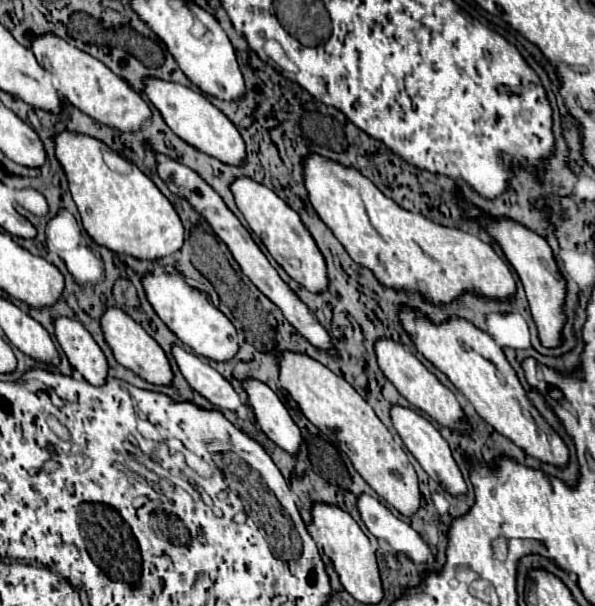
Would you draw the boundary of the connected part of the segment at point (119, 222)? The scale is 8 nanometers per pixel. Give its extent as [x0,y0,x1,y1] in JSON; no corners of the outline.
[54,130,184,260]

